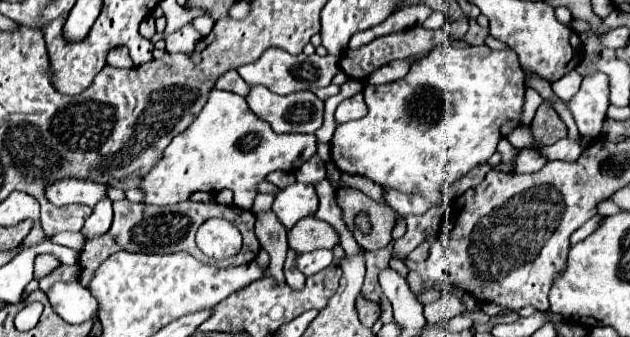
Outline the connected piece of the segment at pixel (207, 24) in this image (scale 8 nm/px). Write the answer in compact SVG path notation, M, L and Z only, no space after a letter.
M198 16L198 18L194 18L192 20L192 24L194 24L194 28L202 34L202 36L206 36L210 30L212 30L212 26L214 26L214 20L210 18L210 16Z

